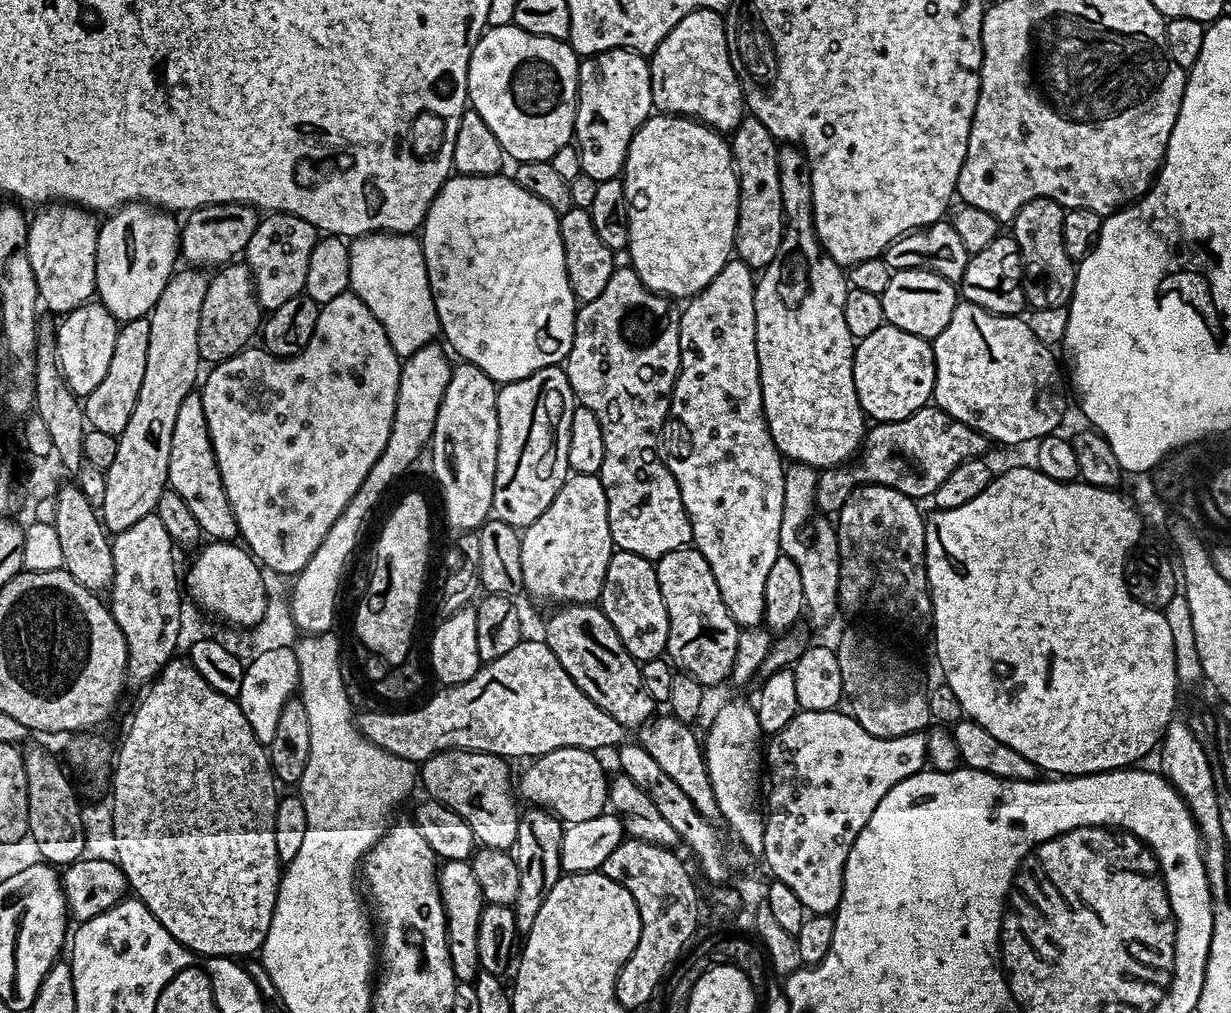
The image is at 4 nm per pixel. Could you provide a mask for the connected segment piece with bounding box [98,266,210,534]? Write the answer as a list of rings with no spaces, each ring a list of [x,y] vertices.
[[[185,267],[181,270],[173,271],[172,277],[166,282],[166,290],[162,290],[162,295],[158,298],[158,302],[152,307],[146,319],[150,322],[150,350],[146,354],[146,375],[142,378],[142,387],[138,390],[138,402],[134,402],[134,414],[130,414],[130,422],[126,422],[126,430],[122,430],[122,434],[118,438],[118,454],[114,454],[114,462],[110,462],[110,466],[105,471],[105,500],[98,506],[101,520],[104,521],[104,527],[109,533],[115,534],[122,530],[134,526],[134,522],[138,522],[138,518],[146,518],[153,515],[156,511],[156,503],[158,498],[162,498],[162,494],[168,488],[168,471],[170,470],[170,441],[174,438],[174,422],[178,418],[178,406],[182,406],[182,401],[186,399],[186,394],[190,394],[197,387],[198,381],[202,376],[202,361],[198,354],[198,318],[202,314],[202,301],[206,299],[206,290],[208,289],[208,281],[210,279],[207,271]]]

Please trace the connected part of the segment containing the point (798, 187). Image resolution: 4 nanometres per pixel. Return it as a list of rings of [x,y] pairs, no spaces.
[[[784,146],[778,162],[778,190],[782,190],[784,233],[782,246],[770,266],[759,273],[754,294],[758,370],[762,386],[762,406],[774,446],[785,461],[805,464],[817,470],[839,468],[859,453],[864,443],[866,417],[854,390],[852,354],[854,341],[846,327],[846,294],[849,283],[841,265],[824,252],[814,226],[814,182],[810,182],[810,162],[804,149]]]

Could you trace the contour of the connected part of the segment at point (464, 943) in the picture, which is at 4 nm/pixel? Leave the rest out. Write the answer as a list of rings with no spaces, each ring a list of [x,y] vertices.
[[[466,860],[443,861],[438,868],[438,879],[442,906],[446,914],[450,966],[454,966],[454,974],[461,985],[471,985],[482,970],[478,958],[478,918],[482,918],[486,903],[482,886],[478,886],[478,878],[474,878],[472,865]]]

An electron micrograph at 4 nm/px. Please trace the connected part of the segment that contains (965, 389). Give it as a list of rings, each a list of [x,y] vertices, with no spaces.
[[[967,302],[957,303],[946,330],[931,341],[936,381],[932,391],[935,407],[950,418],[978,430],[989,441],[1000,444],[1024,444],[1027,440],[1038,442],[1043,436],[1051,436],[1064,420],[1068,408],[1068,396],[1064,393],[1064,380],[1060,368],[1052,357],[1053,349],[1038,342],[1030,330],[1027,319],[1020,316],[999,316]]]

